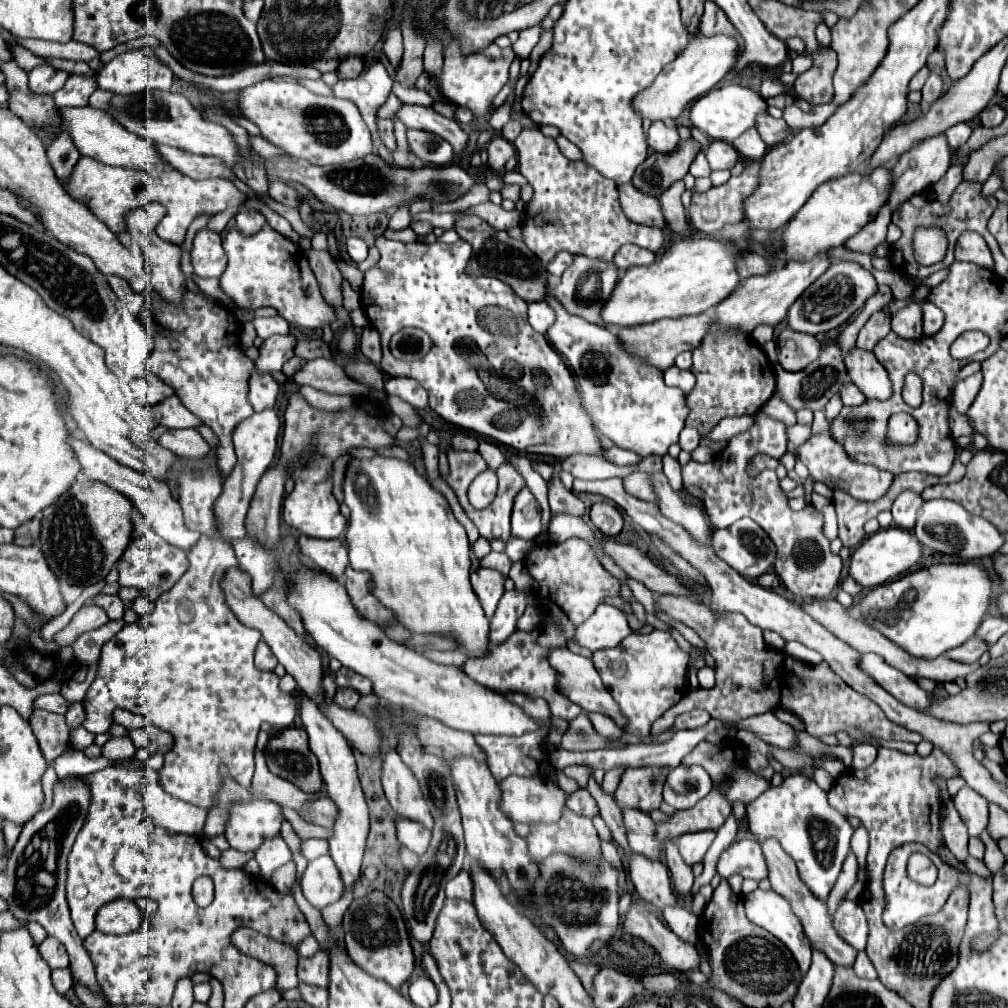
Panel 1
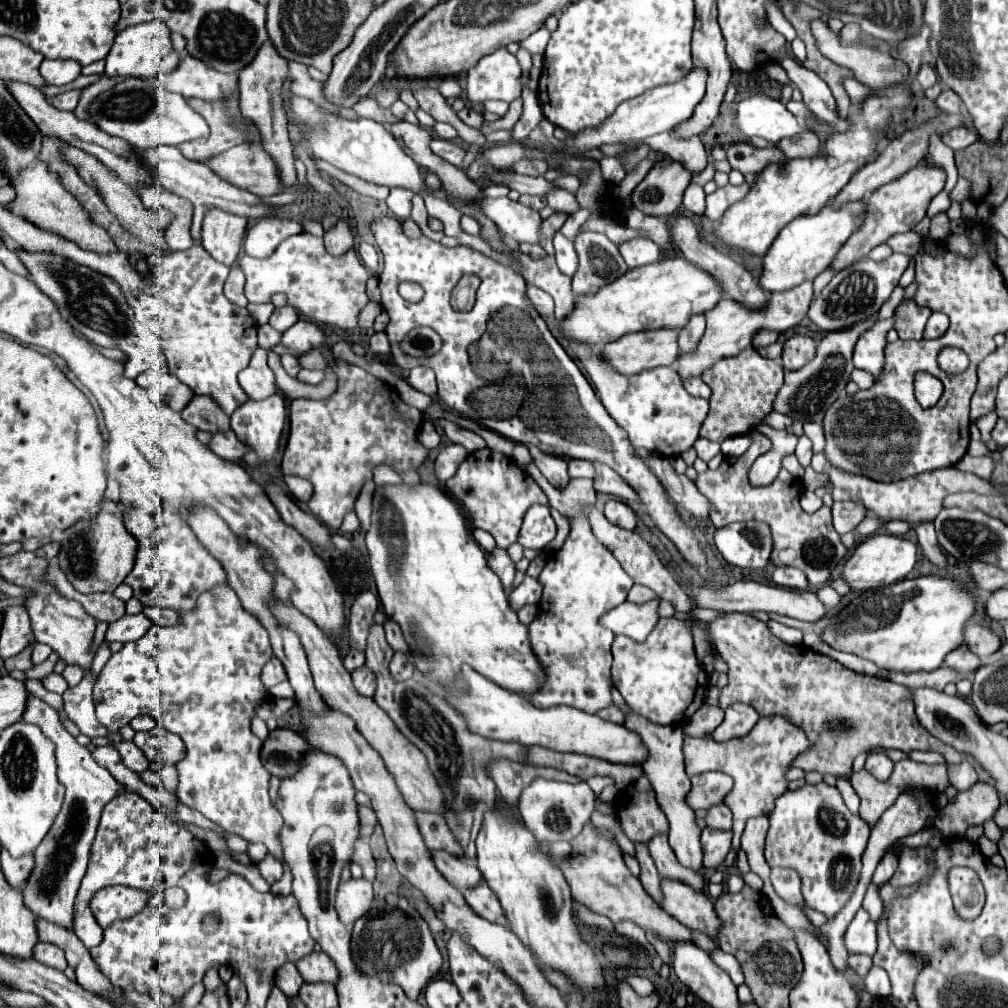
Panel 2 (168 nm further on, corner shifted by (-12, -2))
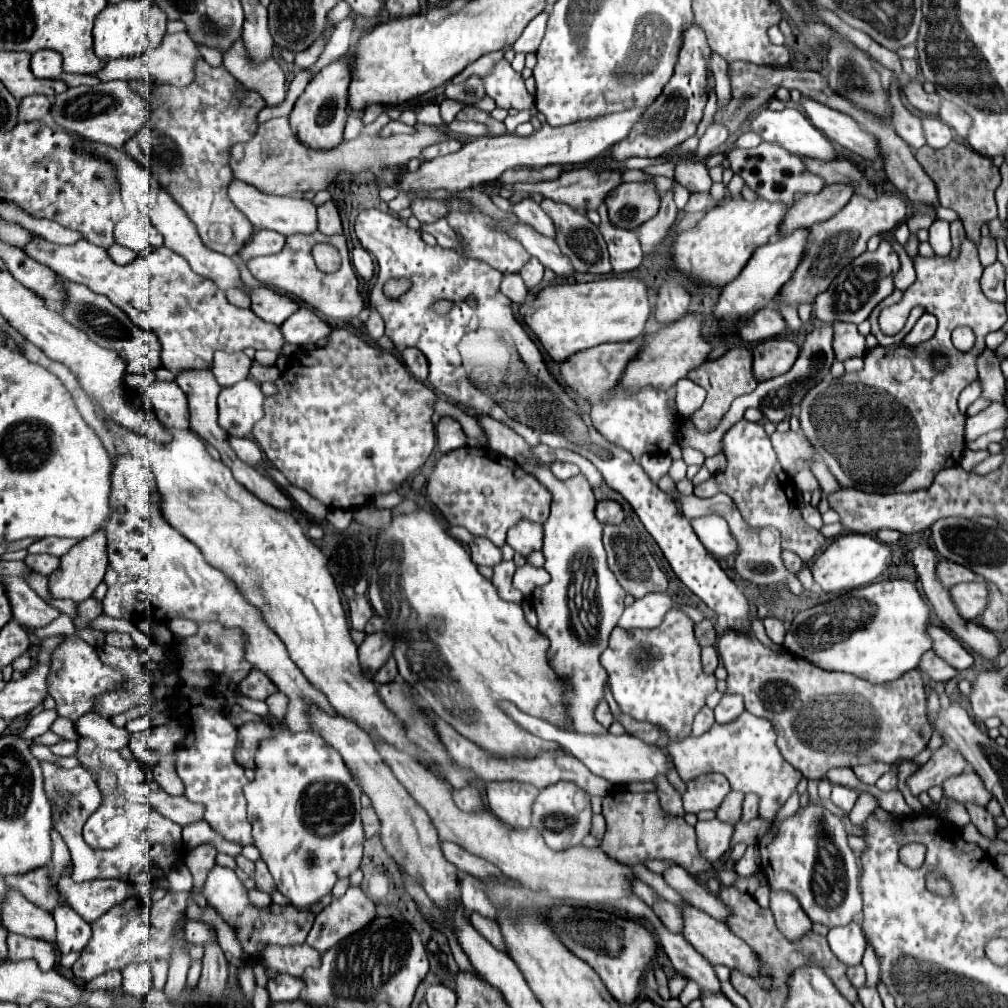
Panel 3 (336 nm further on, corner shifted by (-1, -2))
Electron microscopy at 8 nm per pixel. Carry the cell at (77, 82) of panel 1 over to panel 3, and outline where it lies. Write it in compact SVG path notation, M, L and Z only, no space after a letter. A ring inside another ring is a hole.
M29 95L29 97L21 99L19 119L25 119L25 121L47 119L47 115L49 115L49 103L51 103L51 99L45 97L45 95Z

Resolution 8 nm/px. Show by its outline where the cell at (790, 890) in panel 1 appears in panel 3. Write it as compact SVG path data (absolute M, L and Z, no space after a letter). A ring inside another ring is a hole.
M863 965L847 967L847 977L849 977L853 987L861 987L865 983L865 969L863 969Z

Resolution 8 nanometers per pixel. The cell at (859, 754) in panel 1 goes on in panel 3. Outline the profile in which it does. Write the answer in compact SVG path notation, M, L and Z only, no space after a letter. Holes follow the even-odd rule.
M867 763L867 765L857 765L853 767L853 773L857 775L859 781L867 783L867 785L873 785L883 773L887 773L891 769L891 765L887 763Z

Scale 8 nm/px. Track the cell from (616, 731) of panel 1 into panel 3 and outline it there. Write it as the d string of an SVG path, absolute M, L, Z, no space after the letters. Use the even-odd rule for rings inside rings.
M603 701L603 703L597 705L597 709L595 709L595 719L597 719L605 729L613 723L613 715L611 715L611 711L609 711L607 701Z

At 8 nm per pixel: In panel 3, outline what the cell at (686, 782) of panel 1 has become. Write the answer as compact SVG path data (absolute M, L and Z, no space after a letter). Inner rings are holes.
M719 773L701 775L687 781L687 791L683 793L683 807L687 813L697 813L701 809L717 809L725 795L731 791L729 781Z

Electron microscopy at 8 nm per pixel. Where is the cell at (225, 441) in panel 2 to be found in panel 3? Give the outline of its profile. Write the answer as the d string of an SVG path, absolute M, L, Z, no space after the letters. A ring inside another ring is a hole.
M227 437L231 449L235 451L235 455L245 461L247 465L257 465L263 457L259 445L253 439L239 439L239 437Z

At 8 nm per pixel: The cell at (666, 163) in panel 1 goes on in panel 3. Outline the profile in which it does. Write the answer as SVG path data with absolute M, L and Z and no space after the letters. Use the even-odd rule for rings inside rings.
M653 181L621 183L607 195L605 203L613 225L635 229L657 215L661 207L661 193Z

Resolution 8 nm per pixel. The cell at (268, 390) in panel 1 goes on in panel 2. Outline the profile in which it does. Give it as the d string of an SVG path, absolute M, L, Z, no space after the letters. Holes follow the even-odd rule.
M256 349L250 365L238 373L238 383L250 399L266 399L276 393L274 373L266 363L266 349Z

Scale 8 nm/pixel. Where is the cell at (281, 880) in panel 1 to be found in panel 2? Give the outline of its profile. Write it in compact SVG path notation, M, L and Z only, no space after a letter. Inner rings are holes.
M268 854L262 861L258 864L258 869L261 876L272 885L274 882L281 879L283 876L283 865L279 858L272 854ZM272 861L272 863L270 863Z

